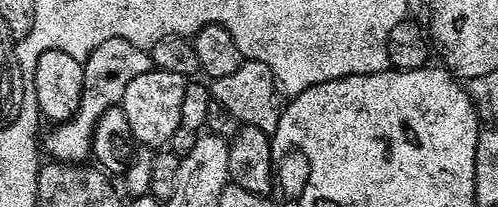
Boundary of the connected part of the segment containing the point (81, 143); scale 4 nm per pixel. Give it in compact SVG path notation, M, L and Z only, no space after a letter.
M108 39L99 45L84 60L85 76L83 77L83 89L81 90L81 100L79 109L73 114L72 125L57 125L52 129L49 136L44 136L43 147L50 151L54 160L62 163L81 163L88 160L93 146L93 126L95 121L99 121L99 113L108 107L116 107L121 102L123 93L127 93L127 85L135 81L143 73L151 70L151 60L149 52L144 47L131 45L131 41L126 39Z

